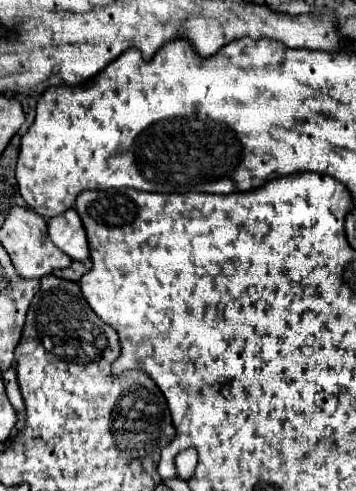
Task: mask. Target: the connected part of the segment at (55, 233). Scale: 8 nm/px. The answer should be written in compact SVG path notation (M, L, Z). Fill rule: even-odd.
M71 208L61 216L49 220L49 238L59 250L63 250L73 260L85 262L89 258L85 228L81 224L81 218L77 216L77 210Z

